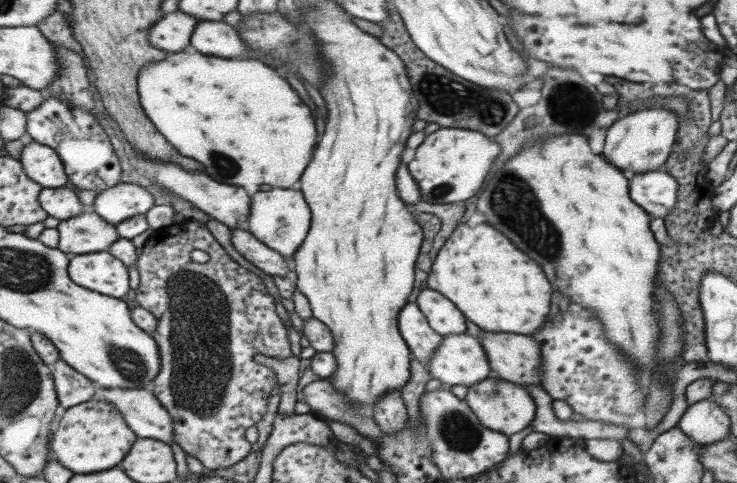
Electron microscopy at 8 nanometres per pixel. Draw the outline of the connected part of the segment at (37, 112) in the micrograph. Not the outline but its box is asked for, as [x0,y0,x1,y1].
[26,95,122,194]

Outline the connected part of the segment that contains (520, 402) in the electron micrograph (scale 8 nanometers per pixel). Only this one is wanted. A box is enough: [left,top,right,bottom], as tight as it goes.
[464,374,537,436]

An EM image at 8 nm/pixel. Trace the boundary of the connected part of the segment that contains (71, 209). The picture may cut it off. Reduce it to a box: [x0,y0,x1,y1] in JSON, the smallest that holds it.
[38,187,87,221]

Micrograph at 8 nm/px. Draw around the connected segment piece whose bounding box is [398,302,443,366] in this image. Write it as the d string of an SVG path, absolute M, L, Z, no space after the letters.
M408 302L404 306L399 315L398 329L412 356L427 366L443 337L430 328L416 304Z

